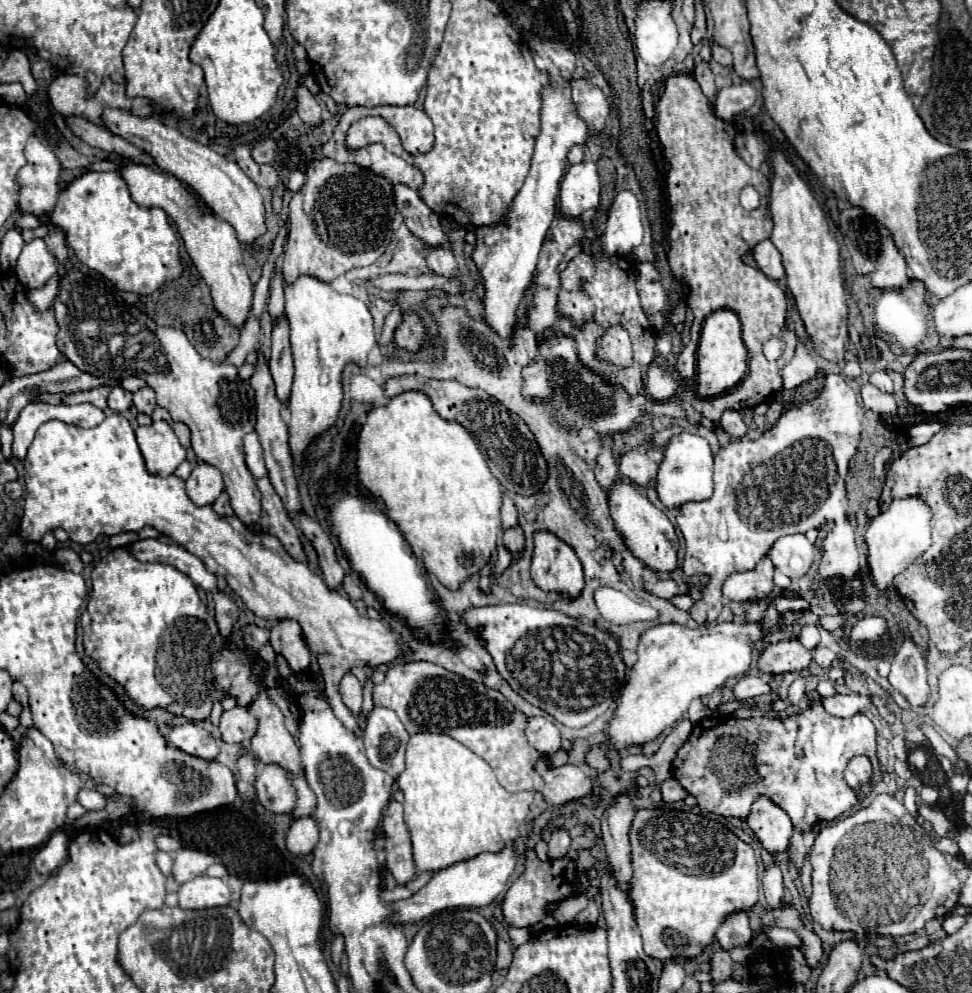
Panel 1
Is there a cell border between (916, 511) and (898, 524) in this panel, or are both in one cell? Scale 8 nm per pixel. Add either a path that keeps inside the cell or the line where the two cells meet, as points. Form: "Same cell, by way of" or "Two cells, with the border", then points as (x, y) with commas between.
Same cell, by way of (907, 517)

